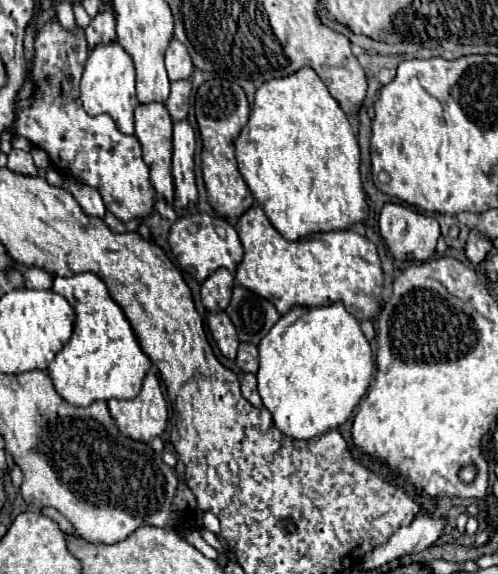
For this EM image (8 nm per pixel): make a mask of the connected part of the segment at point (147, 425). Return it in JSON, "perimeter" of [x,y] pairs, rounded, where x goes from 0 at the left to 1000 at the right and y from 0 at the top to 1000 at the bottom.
{"perimeter":[[[309,652],[289,659],[285,679],[265,697],[217,697],[221,725],[237,749],[277,770],[305,770],[333,749],[337,707]]]}

